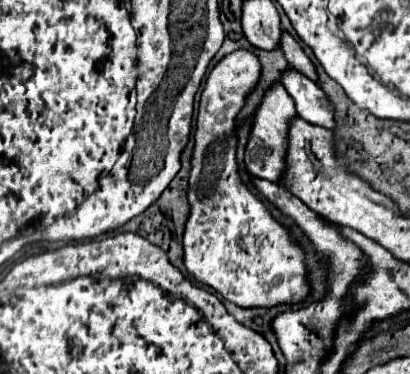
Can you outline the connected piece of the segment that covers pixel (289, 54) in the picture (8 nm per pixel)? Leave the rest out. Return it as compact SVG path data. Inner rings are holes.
M283 31L283 35L281 35L281 51L283 51L285 59L289 61L289 65L293 65L297 71L307 75L309 79L317 81L317 73L315 73L313 63L307 59L307 55L301 49L301 45L287 31Z

